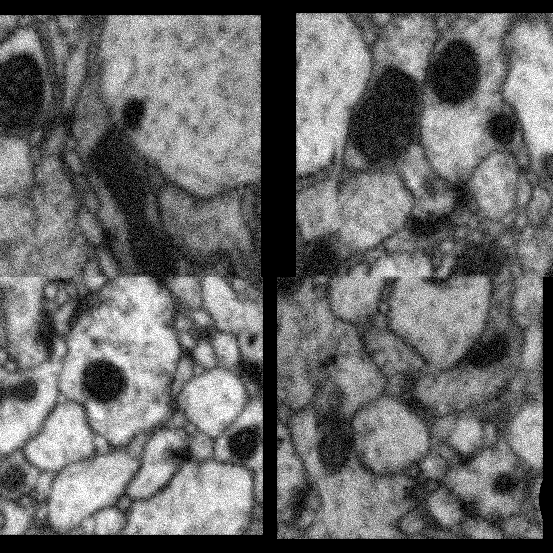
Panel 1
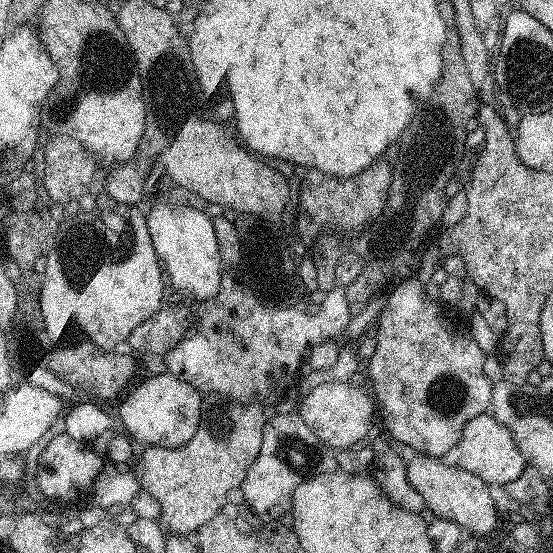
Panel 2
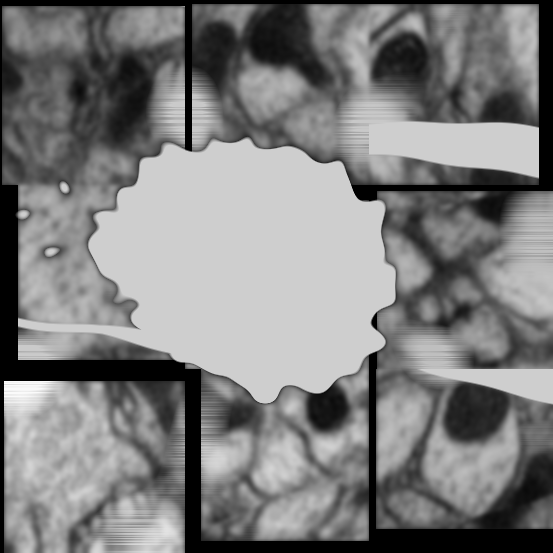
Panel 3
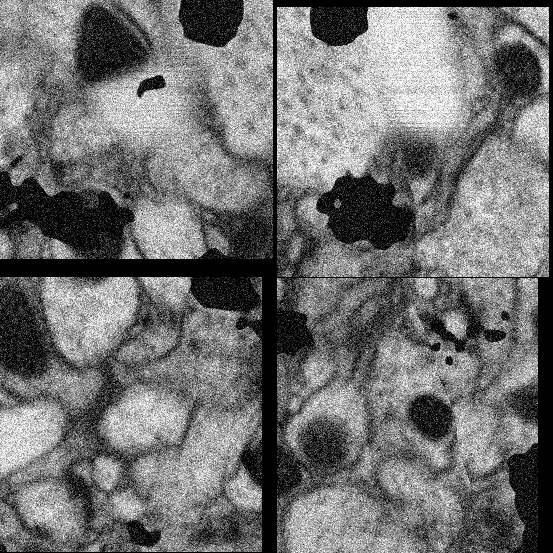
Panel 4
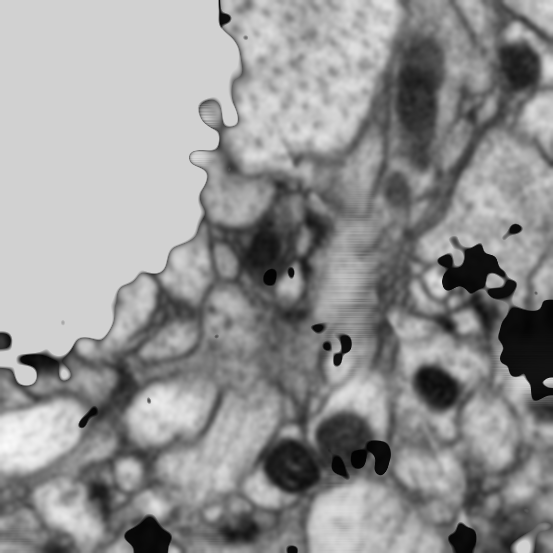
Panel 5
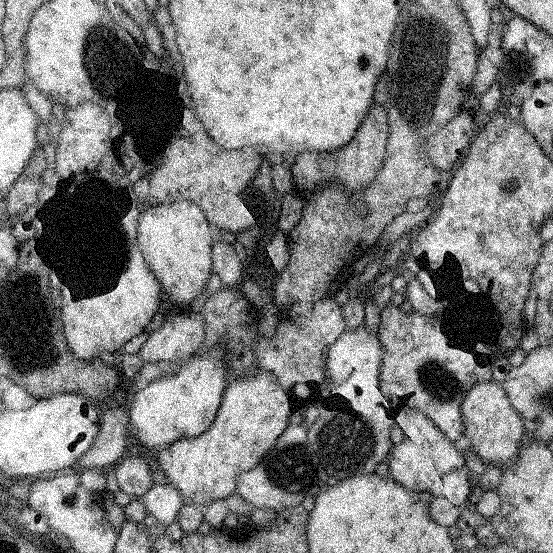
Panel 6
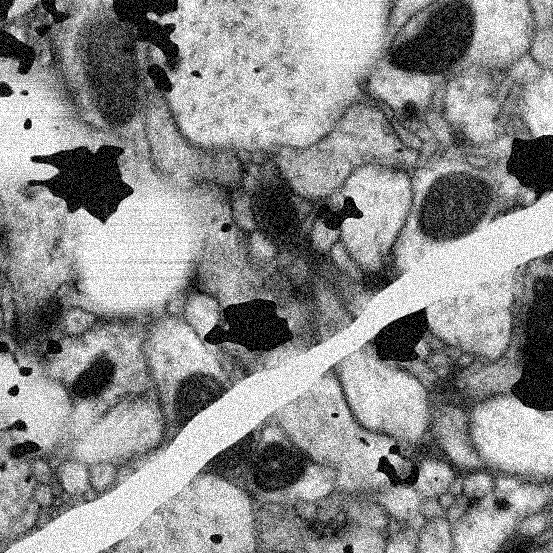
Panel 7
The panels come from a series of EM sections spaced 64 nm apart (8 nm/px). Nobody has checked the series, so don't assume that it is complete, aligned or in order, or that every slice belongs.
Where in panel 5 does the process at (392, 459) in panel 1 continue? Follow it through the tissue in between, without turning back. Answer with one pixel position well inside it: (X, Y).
(176, 411)

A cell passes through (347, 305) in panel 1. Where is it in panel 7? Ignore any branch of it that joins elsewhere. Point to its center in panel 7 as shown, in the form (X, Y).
(376, 198)

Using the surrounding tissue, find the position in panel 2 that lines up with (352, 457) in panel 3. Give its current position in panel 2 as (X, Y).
(421, 438)

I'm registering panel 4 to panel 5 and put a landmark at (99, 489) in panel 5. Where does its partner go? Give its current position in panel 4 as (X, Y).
(80, 488)

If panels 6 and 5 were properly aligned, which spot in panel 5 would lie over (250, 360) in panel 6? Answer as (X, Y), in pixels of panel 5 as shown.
(249, 358)

